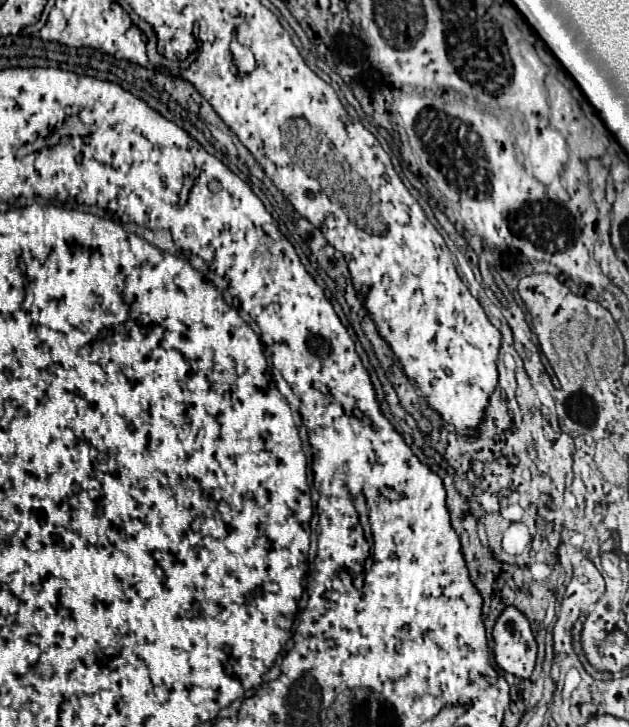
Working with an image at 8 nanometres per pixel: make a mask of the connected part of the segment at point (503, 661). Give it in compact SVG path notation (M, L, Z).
M505 608L493 628L493 652L501 670L529 678L537 660L537 642L527 618L517 608Z

